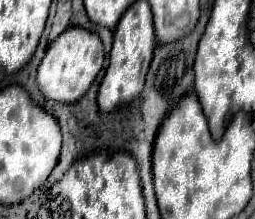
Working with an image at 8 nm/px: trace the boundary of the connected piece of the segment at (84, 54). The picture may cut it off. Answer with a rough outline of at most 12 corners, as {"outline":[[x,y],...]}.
{"outline":[[68,27],[50,43],[36,83],[76,103],[104,65],[100,37]]}

